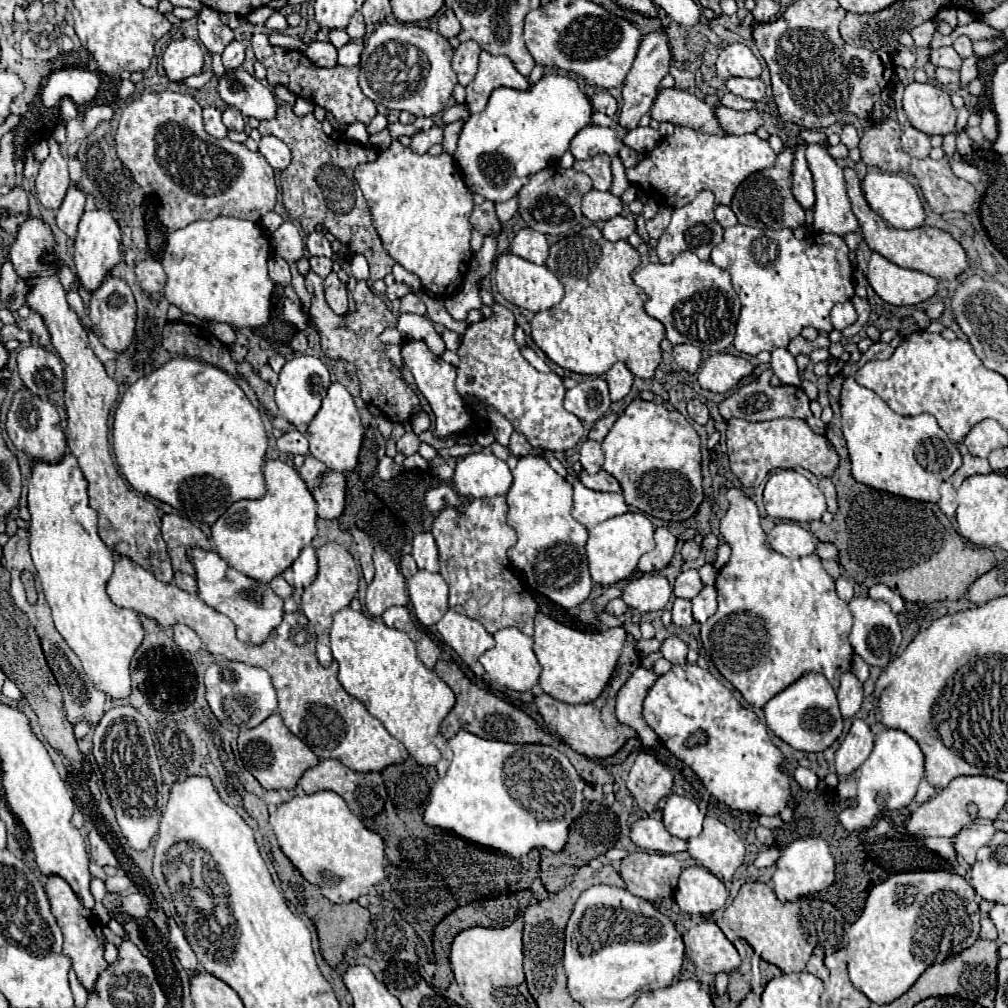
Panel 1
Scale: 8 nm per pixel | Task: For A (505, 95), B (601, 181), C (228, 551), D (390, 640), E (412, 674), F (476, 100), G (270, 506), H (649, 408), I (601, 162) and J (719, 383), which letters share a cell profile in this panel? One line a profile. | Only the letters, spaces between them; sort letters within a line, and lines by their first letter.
A
B I
C G
D E
F
H
J

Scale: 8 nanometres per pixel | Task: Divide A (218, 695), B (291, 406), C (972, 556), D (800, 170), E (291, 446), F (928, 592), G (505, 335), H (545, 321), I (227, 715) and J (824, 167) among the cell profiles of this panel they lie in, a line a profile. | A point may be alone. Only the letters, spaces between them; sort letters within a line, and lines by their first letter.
A I
B
C F
D
E
G
H
J

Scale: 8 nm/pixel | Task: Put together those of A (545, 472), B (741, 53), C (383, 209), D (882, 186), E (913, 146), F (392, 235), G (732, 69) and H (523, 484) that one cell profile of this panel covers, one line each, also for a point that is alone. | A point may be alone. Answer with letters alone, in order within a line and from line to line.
A H
B G
C F
D
E

